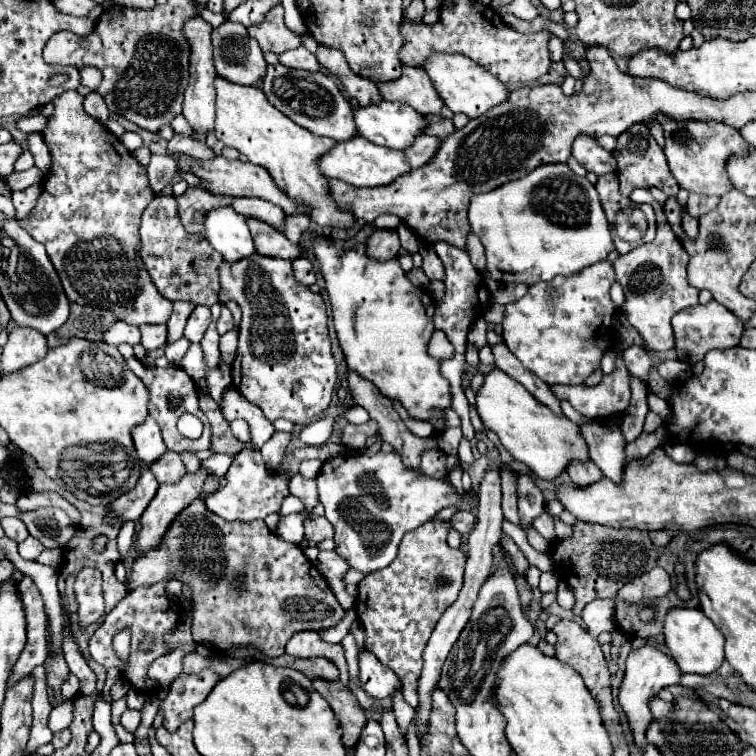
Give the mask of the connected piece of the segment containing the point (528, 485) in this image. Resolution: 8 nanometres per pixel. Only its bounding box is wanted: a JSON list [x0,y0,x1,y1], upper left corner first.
[517,475,545,529]

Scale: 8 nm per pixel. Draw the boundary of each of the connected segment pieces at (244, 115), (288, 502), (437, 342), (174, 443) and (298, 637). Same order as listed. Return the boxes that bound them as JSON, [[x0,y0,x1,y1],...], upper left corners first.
[[215,77,355,229],[279,495,305,517],[429,331,453,359],[127,359,209,451],[285,631,349,689]]

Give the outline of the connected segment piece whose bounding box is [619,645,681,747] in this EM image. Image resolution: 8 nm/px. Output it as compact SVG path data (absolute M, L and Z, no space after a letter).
M643 645L643 647L637 647L637 649L633 649L629 653L629 657L627 657L627 671L625 671L625 677L623 677L623 685L619 689L619 703L621 703L627 719L629 719L635 743L639 747L645 745L645 731L649 727L651 711L649 711L647 701L651 697L655 697L659 689L671 687L675 683L679 685L679 679L681 679L681 671L677 667L677 663L673 663L673 657L669 657L661 649L657 649L653 645Z

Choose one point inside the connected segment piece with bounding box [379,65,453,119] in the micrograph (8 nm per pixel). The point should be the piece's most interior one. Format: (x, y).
(414, 87)

